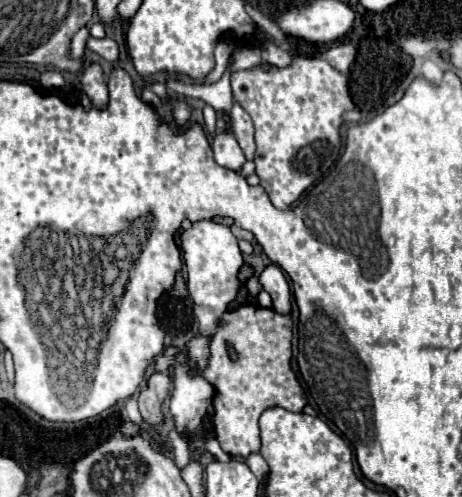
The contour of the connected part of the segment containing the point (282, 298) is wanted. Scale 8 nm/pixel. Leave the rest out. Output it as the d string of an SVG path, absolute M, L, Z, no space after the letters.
M270 264L270 266L266 266L264 270L262 270L262 274L260 274L260 284L262 284L262 288L272 296L272 300L274 300L274 310L276 312L282 312L282 314L288 314L290 312L290 286L288 286L288 280L286 280L286 276L284 276L284 272L278 268L278 266L274 266L274 264Z

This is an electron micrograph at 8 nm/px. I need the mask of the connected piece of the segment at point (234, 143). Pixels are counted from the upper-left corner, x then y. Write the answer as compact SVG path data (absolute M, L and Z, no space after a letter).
M216 112L216 136L212 140L212 150L214 160L230 170L240 170L242 164L246 162L244 152L238 146L238 140L232 132L230 116L226 116L224 112Z

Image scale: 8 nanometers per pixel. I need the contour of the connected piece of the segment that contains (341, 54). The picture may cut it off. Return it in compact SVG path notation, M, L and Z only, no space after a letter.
M344 42L340 46L332 46L324 52L324 58L340 72L350 73L350 66L355 62L356 58L356 45L352 42Z

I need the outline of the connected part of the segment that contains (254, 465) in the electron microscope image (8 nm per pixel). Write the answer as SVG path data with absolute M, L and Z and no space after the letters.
M250 454L244 462L248 464L248 468L254 472L254 476L256 476L258 480L264 480L264 478L266 478L266 474L268 474L268 464L264 462L264 458L262 458L260 454Z

